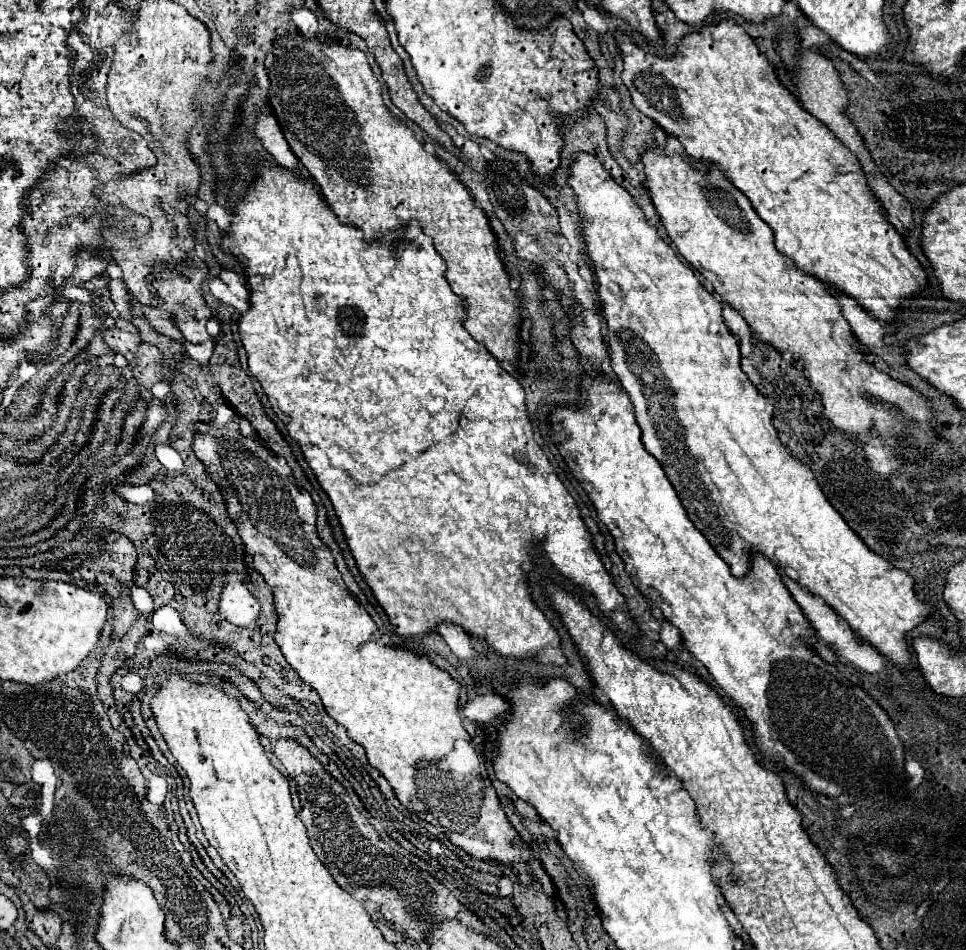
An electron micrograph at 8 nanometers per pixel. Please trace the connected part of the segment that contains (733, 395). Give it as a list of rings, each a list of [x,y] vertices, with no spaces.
[[[575,152],[573,164],[569,166],[567,184],[573,188],[573,192],[577,196],[577,214],[581,218],[581,226],[583,226],[581,236],[583,236],[583,242],[585,242],[585,254],[589,258],[589,266],[591,266],[595,280],[597,280],[597,298],[601,302],[601,316],[603,316],[607,330],[609,330],[605,342],[607,342],[607,352],[609,352],[609,358],[611,358],[611,368],[613,368],[621,386],[627,390],[627,394],[631,398],[631,404],[635,408],[635,418],[637,418],[637,424],[641,428],[641,440],[643,440],[645,450],[649,450],[663,464],[663,470],[667,472],[667,478],[671,480],[679,500],[683,502],[683,506],[689,514],[689,520],[697,526],[697,530],[701,530],[707,536],[707,540],[711,542],[715,552],[731,566],[733,576],[737,576],[737,578],[745,576],[749,572],[747,554],[749,552],[761,552],[773,564],[777,564],[779,570],[783,574],[787,574],[791,580],[799,582],[811,594],[823,598],[833,610],[837,610],[841,614],[841,618],[847,620],[847,624],[861,638],[871,642],[871,646],[875,646],[883,656],[887,656],[887,660],[907,668],[909,662],[911,662],[911,654],[909,654],[909,648],[907,648],[903,636],[909,630],[913,630],[917,624],[921,624],[933,612],[933,608],[917,600],[917,596],[913,592],[913,580],[909,580],[909,574],[901,572],[899,568],[891,568],[887,560],[883,560],[875,552],[869,552],[869,548],[865,548],[865,544],[861,544],[861,540],[857,540],[857,534],[845,524],[845,520],[841,520],[841,514],[829,504],[829,500],[825,500],[825,494],[821,492],[821,488],[817,488],[817,480],[815,480],[813,472],[805,464],[801,464],[797,458],[793,458],[787,452],[787,448],[781,444],[781,440],[777,438],[777,430],[773,426],[773,404],[767,402],[757,392],[757,388],[751,384],[751,380],[741,370],[739,344],[721,318],[721,302],[705,288],[705,284],[699,280],[695,270],[681,262],[675,248],[659,238],[657,230],[647,222],[643,210],[637,206],[633,196],[625,188],[621,188],[603,170],[601,162],[595,156],[591,156],[587,152]]]

